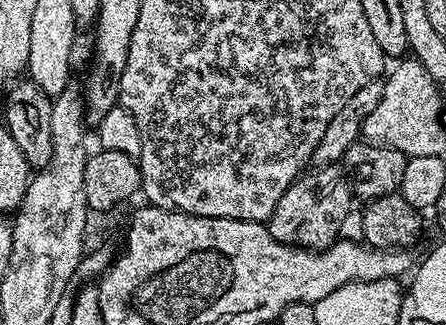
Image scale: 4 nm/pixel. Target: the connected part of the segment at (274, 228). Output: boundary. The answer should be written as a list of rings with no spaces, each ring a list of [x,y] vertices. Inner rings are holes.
[[[341,166],[307,170],[299,174],[284,197],[276,201],[276,209],[272,209],[268,220],[272,237],[276,237],[276,241],[281,243],[291,243],[294,247],[323,251],[325,247],[337,243],[343,234],[342,222],[350,215],[350,199],[352,200],[352,183]]]

